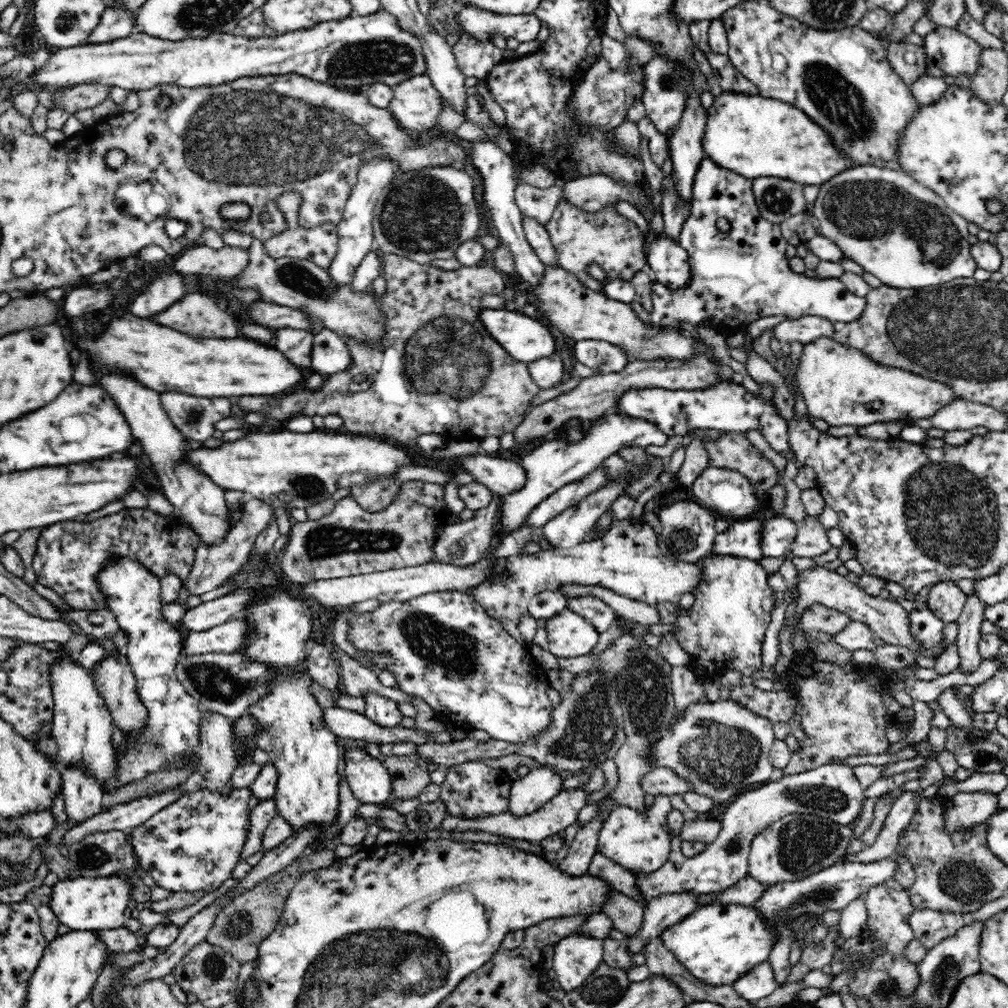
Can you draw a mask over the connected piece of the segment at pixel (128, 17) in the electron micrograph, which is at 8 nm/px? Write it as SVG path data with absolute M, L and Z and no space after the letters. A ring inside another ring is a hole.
M104 9L100 22L88 32L86 43L102 44L126 38L133 33L135 13L124 9Z

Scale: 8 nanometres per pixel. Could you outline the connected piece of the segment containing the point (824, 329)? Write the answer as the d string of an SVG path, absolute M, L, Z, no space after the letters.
M803 316L799 319L784 319L774 327L774 345L782 342L806 344L820 337L833 338L835 325L831 320L819 316Z

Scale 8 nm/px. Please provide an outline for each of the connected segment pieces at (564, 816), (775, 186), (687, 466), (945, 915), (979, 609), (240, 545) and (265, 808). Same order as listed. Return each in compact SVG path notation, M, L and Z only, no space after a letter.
M578 788L560 791L556 796L552 796L544 806L538 808L536 812L523 817L514 817L514 815L508 812L475 819L447 816L441 822L440 828L448 831L482 830L490 834L501 835L502 837L524 839L532 843L540 843L546 837L552 836L562 829L565 830L570 824L574 824L577 821L579 809L586 804L586 794L586 792Z
M778 177L750 179L755 204L768 222L780 224L790 216L809 211L803 196L803 185Z
M695 435L687 446L685 461L676 474L676 484L678 486L691 487L696 478L711 467L710 455L704 448L702 437Z
M915 910L908 918L913 935L928 951L938 946L967 923L965 913Z
M974 593L967 595L963 611L955 622L958 625L955 644L960 659L957 670L964 674L974 672L982 660L978 653L978 642L980 642L980 624L984 622L986 605L974 596Z
M252 497L246 498L242 506L242 516L232 526L230 534L226 536L226 542L218 544L214 548L205 548L204 546L196 548L192 570L184 580L184 588L187 589L190 595L200 596L205 592L210 592L210 590L216 590L240 572L248 561L248 556L253 550L256 538L260 535L262 529L266 528L266 525L269 525L270 521L274 519L273 509L264 501Z
M274 797L253 802L250 816L248 816L246 840L244 840L244 846L242 846L242 857L252 856L252 854L256 854L260 850L264 830L276 815L277 808Z

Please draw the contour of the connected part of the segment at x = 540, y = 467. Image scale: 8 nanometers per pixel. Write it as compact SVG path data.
M612 411L592 421L585 438L578 443L566 443L556 440L555 437L548 437L547 441L519 459L522 467L526 469L526 477L528 477L526 486L504 497L501 513L502 530L497 534L496 542L502 539L502 535L508 535L513 532L512 530L516 530L526 520L524 516L532 510L532 506L538 506L538 502L542 502L544 498L548 498L548 495L566 486L567 483L582 480L588 474L592 474L606 461L606 458L617 454L618 450L647 446L657 448L663 446L667 440L668 436L658 429L654 422Z

